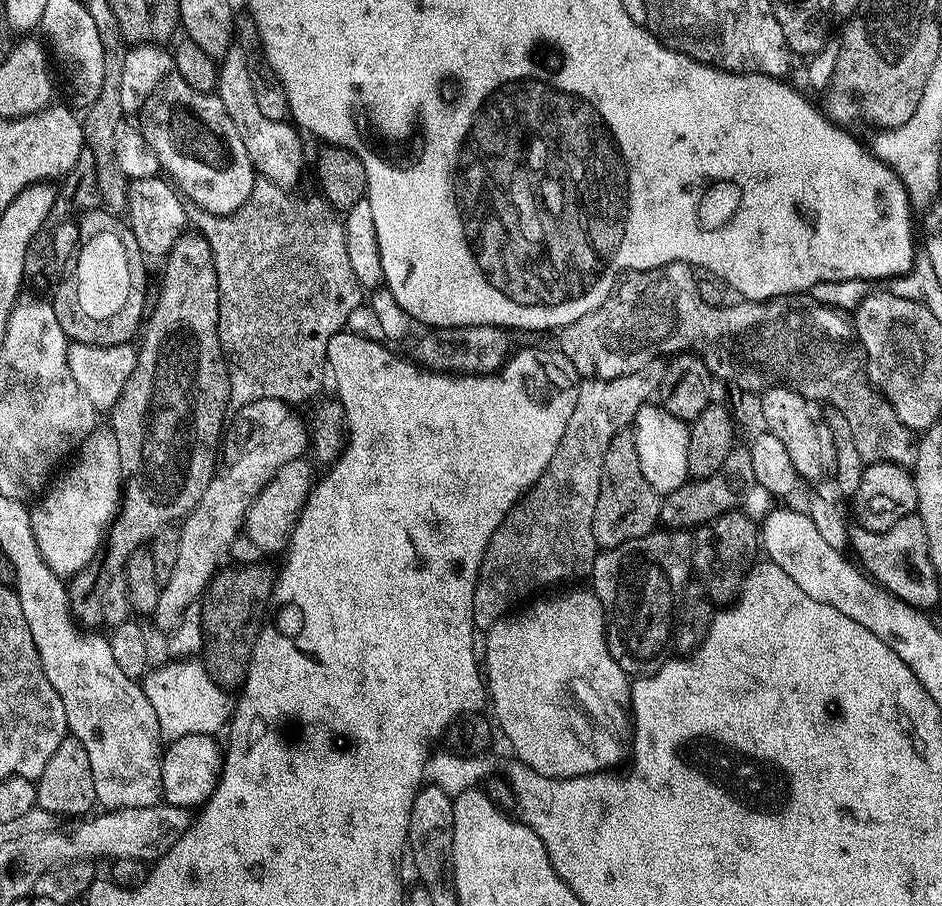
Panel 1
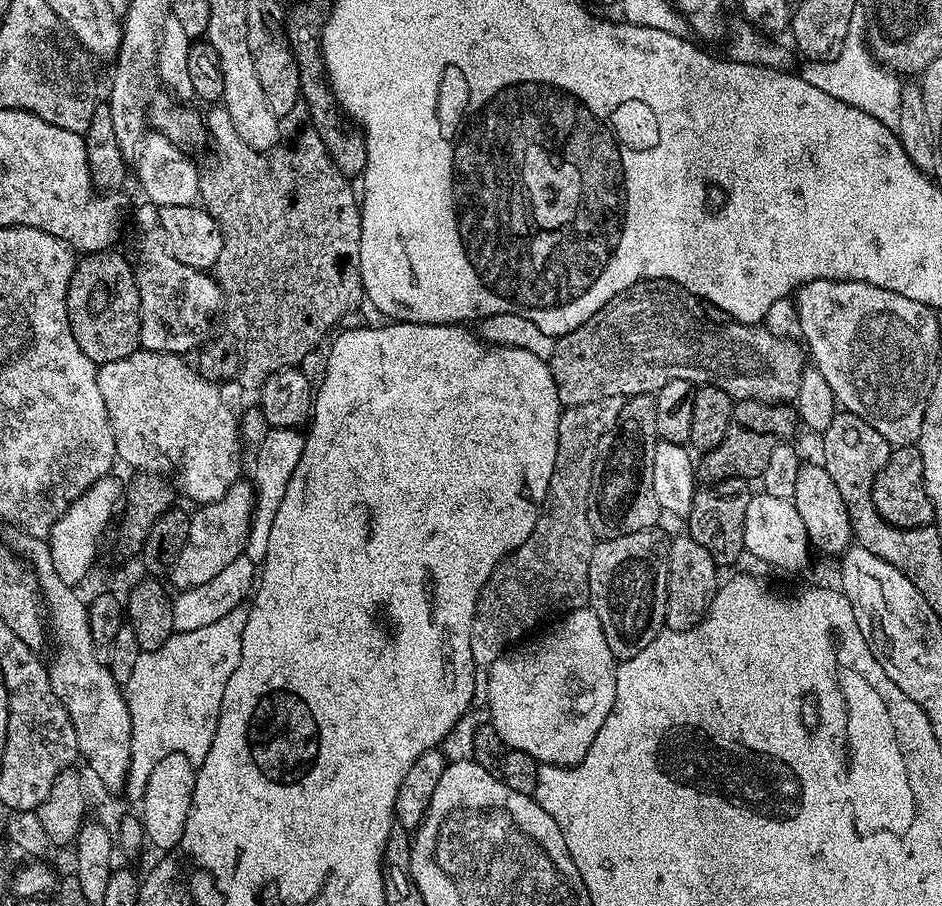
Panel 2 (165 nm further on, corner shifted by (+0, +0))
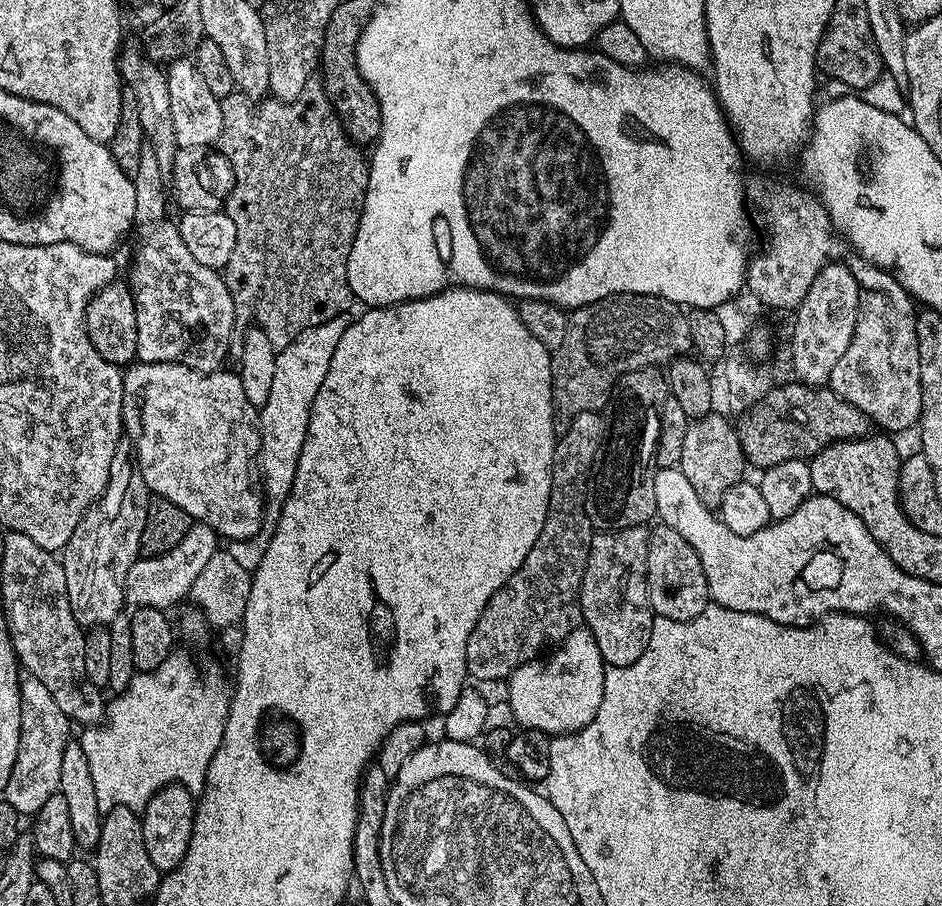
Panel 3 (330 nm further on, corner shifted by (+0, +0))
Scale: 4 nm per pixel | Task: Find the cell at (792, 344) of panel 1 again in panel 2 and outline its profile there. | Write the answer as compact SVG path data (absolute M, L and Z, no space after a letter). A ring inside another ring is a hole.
M638 280L626 290L619 292L614 298L610 298L610 302L606 302L606 306L602 306L602 310L598 310L598 314L586 318L586 322L582 322L582 326L570 330L570 334L557 339L554 346L554 354L551 360L548 361L548 368L552 372L554 386L558 390L558 398L561 405L564 408L573 408L574 406L582 406L586 402L598 402L602 398L647 396L654 394L662 386L666 386L666 382L674 382L675 380L686 380L693 386L709 384L718 390L726 390L726 394L730 394L733 401L761 400L767 404L783 404L795 401L798 394L800 376L806 367L805 349L795 339L776 336L769 328L760 324L737 324L735 322L711 324L710 321L704 320L703 307L705 308L705 305L697 297L693 296L691 292L687 292L680 284L672 284L668 280Z

